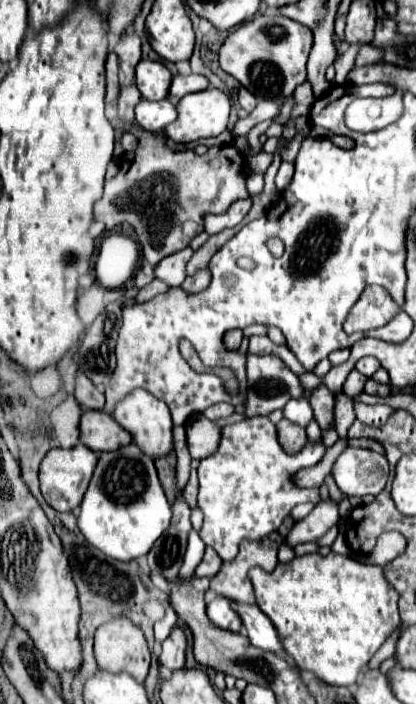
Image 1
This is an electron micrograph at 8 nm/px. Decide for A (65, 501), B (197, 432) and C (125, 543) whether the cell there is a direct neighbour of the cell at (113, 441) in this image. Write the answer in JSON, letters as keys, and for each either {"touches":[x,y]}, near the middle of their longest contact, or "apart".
{"A":{"touches":[89,448]},"B":"apart","C":{"touches":[115,449]}}

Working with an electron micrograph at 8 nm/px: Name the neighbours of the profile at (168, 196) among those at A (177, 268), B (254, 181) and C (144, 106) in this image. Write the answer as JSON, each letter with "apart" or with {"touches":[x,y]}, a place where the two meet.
{"A":{"touches":[169,255]},"B":{"touches":[246,186]},"C":{"touches":[147,130]}}

